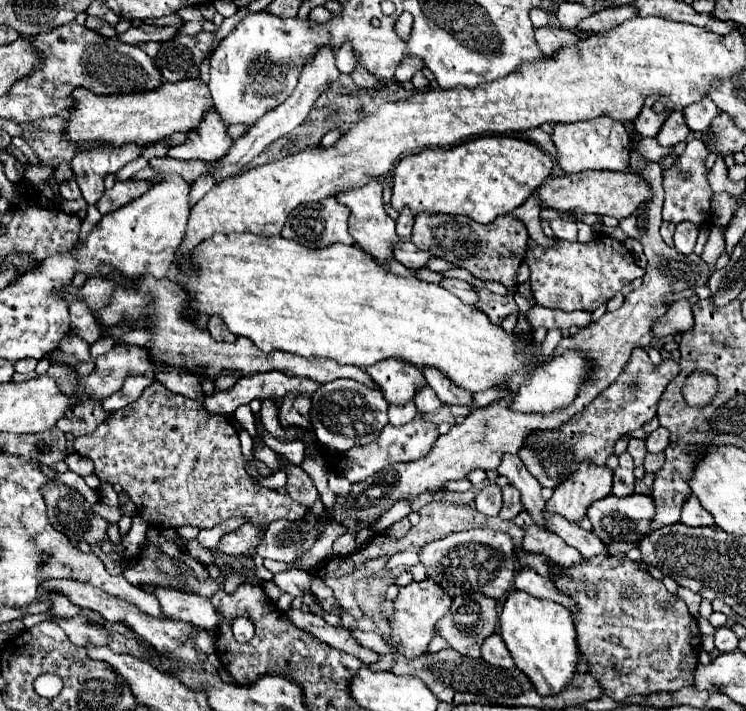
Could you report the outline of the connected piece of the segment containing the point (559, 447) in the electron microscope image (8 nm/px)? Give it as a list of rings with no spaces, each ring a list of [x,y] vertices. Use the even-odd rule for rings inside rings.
[[[635,349],[633,357],[605,391],[601,391],[587,409],[573,415],[561,429],[551,431],[535,431],[525,437],[523,447],[519,449],[519,457],[529,473],[541,483],[541,487],[555,489],[561,485],[571,473],[579,469],[583,461],[593,465],[605,465],[607,457],[613,453],[613,445],[625,433],[633,433],[643,423],[651,421],[657,415],[657,403],[663,395],[667,383],[681,373],[681,365],[675,359],[665,359],[659,367],[653,367],[645,349]]]

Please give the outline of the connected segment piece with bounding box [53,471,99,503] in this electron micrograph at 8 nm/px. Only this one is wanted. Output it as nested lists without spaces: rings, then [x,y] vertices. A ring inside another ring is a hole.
[[[67,471],[67,473],[55,473],[53,479],[57,479],[57,481],[63,483],[63,485],[69,485],[71,489],[77,489],[83,497],[87,497],[89,503],[97,503],[97,501],[99,501],[97,491],[93,491],[77,473],[71,473],[71,471]]]

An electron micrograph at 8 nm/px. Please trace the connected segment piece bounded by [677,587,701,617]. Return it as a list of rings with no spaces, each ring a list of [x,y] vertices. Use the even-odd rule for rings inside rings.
[[[679,587],[677,595],[687,603],[689,607],[689,613],[693,613],[693,617],[699,617],[699,605],[701,605],[701,595],[685,589],[685,587]]]

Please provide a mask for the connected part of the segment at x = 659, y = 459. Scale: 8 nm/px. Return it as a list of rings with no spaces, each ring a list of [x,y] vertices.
[[[647,453],[647,457],[645,457],[645,471],[647,473],[657,473],[661,467],[663,467],[663,463],[665,463],[665,455],[663,453]]]

